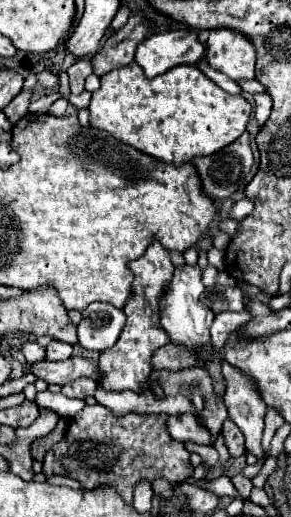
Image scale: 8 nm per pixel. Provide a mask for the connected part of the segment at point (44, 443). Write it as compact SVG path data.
M60 419L58 425L56 425L56 429L54 429L50 435L38 439L38 441L32 445L32 457L34 457L36 461L44 461L44 457L46 457L46 453L52 449L52 445L56 445L58 441L62 441L62 437L64 437L64 433L66 433L66 427L68 427L68 421L66 421L66 419Z

